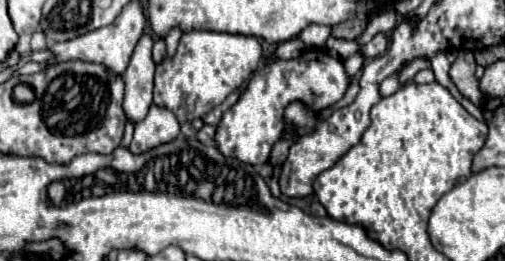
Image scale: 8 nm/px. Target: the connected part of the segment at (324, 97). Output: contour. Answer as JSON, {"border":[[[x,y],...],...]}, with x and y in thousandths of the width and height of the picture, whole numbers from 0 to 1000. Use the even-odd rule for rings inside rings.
{"border":[[[604,192],[596,199],[596,215],[580,230],[537,222],[493,307],[489,345],[469,383],[469,398],[442,437],[442,460],[434,467],[426,513],[438,590],[493,628],[525,628],[541,552],[556,536],[560,483],[564,483],[560,421],[572,391],[596,383],[620,429],[632,429],[671,391],[687,337],[691,337],[691,291],[683,276],[679,230],[659,222],[640,192]]]}

